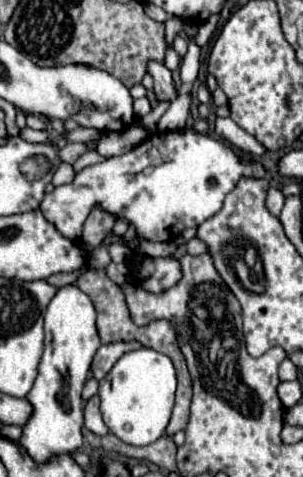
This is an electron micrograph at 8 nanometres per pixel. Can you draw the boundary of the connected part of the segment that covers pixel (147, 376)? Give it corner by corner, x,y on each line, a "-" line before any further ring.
138,348
126,352
100,382
100,412
108,430
120,440
134,446
148,446
166,432
174,408
174,394
176,370
172,360
152,348

